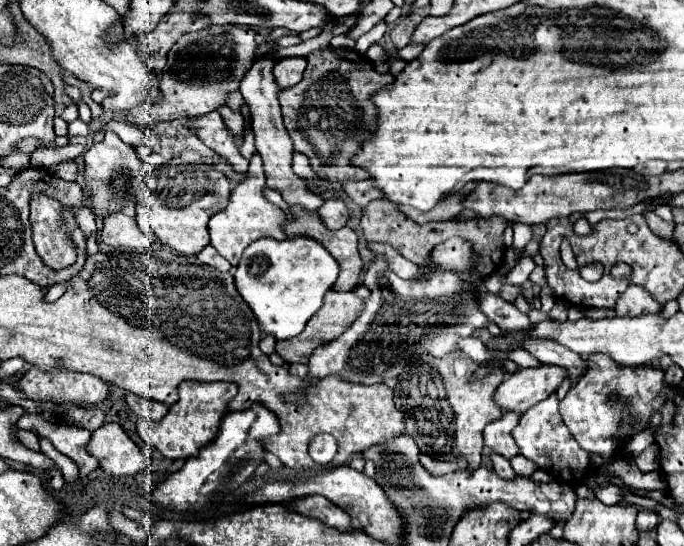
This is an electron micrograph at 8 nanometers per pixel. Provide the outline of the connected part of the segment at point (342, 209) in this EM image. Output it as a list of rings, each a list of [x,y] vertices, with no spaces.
[[[328,199],[318,209],[318,217],[328,229],[342,229],[348,221],[348,211],[342,199]]]

